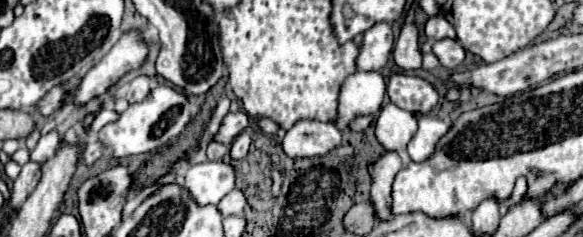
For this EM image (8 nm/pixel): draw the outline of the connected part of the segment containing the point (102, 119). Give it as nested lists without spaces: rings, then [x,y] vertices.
[[[100,109],[100,113],[96,115],[94,123],[90,125],[90,131],[88,131],[88,133],[98,133],[104,125],[118,121],[118,117],[120,117],[120,115],[118,115],[114,109]]]

